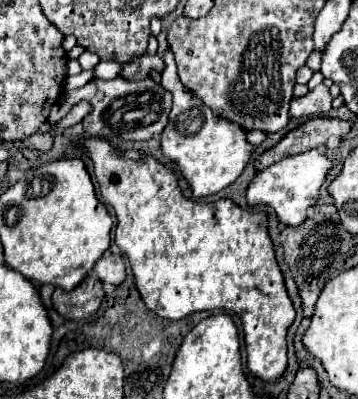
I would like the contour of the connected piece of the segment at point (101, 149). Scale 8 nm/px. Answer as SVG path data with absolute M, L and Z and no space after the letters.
M86 138L82 144L88 148L94 162L100 196L116 214L118 224L114 230L114 240L128 256L136 290L148 310L168 320L180 320L202 310L224 310L236 314L244 328L248 370L262 382L278 382L286 372L286 330L294 322L296 312L286 294L284 278L274 258L266 212L242 210L232 200L186 200L178 188L176 176L154 158L132 162L102 138Z

